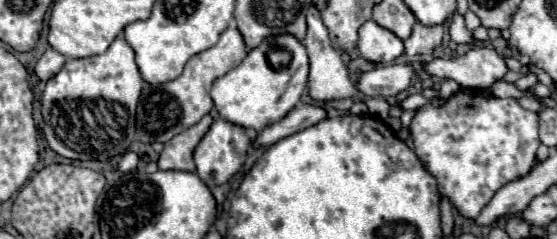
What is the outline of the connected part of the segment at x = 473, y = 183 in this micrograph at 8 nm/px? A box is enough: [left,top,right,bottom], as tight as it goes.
[410,89,540,219]

